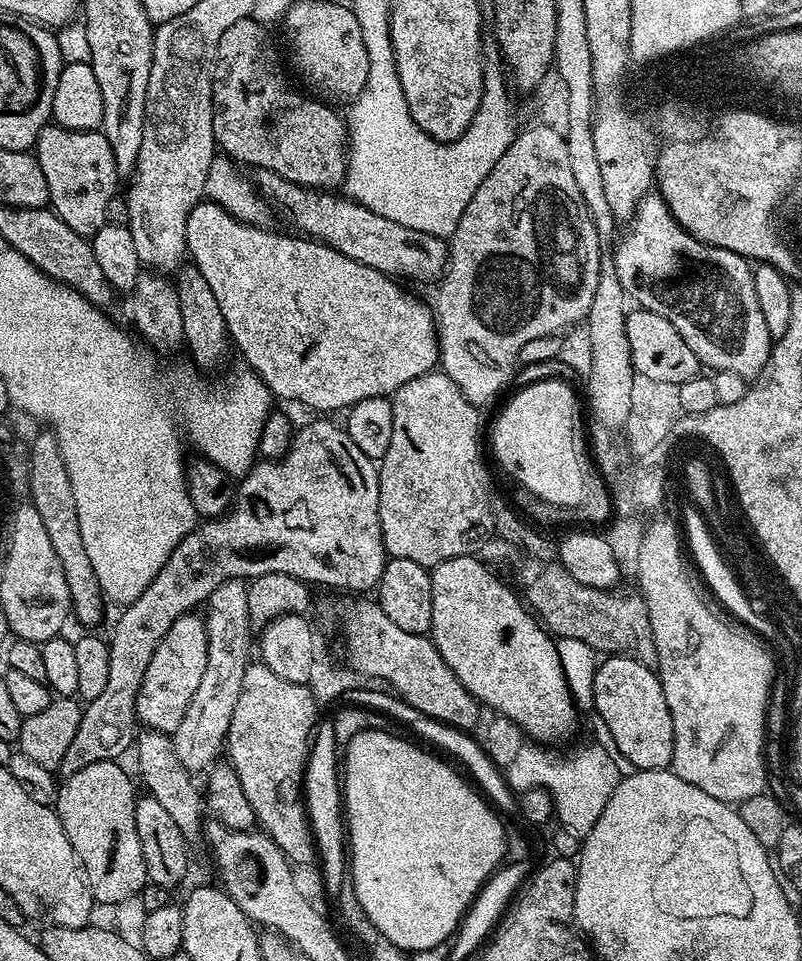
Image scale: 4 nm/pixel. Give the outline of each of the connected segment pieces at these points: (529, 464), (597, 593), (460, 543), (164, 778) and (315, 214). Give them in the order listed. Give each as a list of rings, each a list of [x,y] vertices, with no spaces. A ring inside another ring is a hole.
[[[540,380],[537,384],[520,388],[505,402],[492,428],[492,452],[497,462],[521,484],[519,487],[534,496],[545,496],[548,500],[564,504],[577,502],[583,487],[580,465],[576,459],[574,433],[574,429],[581,424],[576,390],[573,385],[564,384],[561,380]]]
[[[544,544],[540,548],[540,564],[518,568],[519,591],[527,607],[540,622],[555,637],[576,638],[600,654],[630,655],[654,670],[658,664],[657,647],[654,646],[649,610],[643,596],[634,590],[618,592],[615,589],[604,590],[582,584],[573,578],[551,552],[551,547]]]
[[[433,370],[422,374],[418,378],[410,378],[406,386],[402,386],[390,397],[392,401],[392,433],[390,434],[390,450],[386,450],[384,459],[379,461],[380,493],[378,506],[380,507],[380,521],[382,522],[382,542],[393,560],[410,558],[410,562],[418,562],[418,566],[429,570],[438,567],[450,558],[462,558],[479,553],[480,543],[487,536],[491,537],[495,530],[495,514],[497,509],[492,506],[492,480],[488,477],[488,468],[484,465],[484,452],[480,449],[480,412],[481,409],[468,401],[466,394],[458,390],[452,379],[443,370]]]
[[[141,729],[134,741],[134,753],[147,793],[156,798],[158,803],[173,817],[173,821],[180,827],[184,837],[193,840],[201,835],[204,817],[204,798],[200,789],[192,782],[191,773],[185,770],[174,750],[171,737],[167,733],[156,732],[152,729]]]
[[[260,170],[255,175],[254,180],[263,199],[265,196],[296,227],[293,229],[297,233],[329,244],[334,250],[346,254],[346,258],[362,262],[362,266],[370,266],[370,270],[378,270],[384,276],[409,276],[412,280],[436,282],[444,275],[448,267],[447,239],[398,226],[398,222],[390,222],[390,218],[374,214],[355,200],[335,200],[331,191],[303,188],[273,172]]]

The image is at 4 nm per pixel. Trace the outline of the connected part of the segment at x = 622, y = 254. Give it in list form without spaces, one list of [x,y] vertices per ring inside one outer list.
[[[649,194],[641,200],[635,216],[627,221],[625,228],[628,229],[624,237],[622,232],[614,248],[618,282],[622,282],[625,293],[633,301],[636,299],[639,307],[669,320],[705,369],[712,368],[708,370],[713,373],[730,372],[749,382],[755,381],[768,367],[774,338],[770,330],[766,330],[766,318],[762,318],[762,309],[758,307],[758,294],[754,294],[753,265],[730,250],[694,239],[680,227],[658,194]]]

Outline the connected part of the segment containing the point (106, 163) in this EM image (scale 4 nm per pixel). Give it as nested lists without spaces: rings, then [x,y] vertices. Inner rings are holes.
[[[52,122],[36,139],[34,155],[48,187],[48,204],[74,234],[90,238],[108,219],[108,203],[117,195],[114,151],[100,130],[79,132]]]

